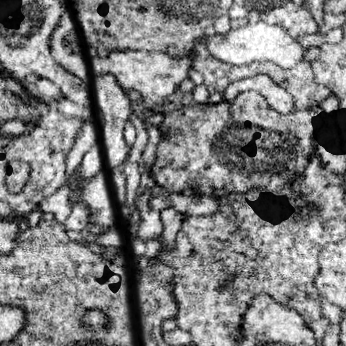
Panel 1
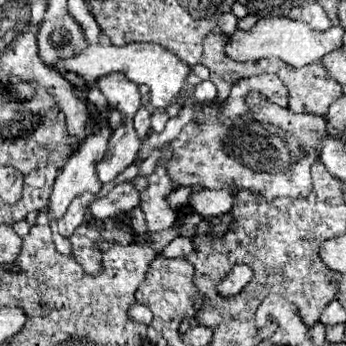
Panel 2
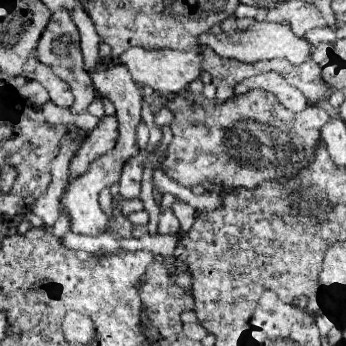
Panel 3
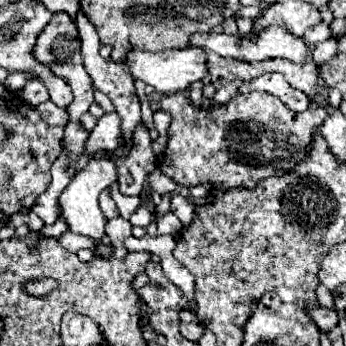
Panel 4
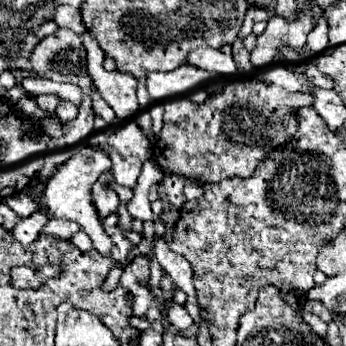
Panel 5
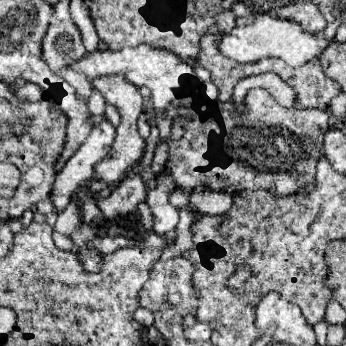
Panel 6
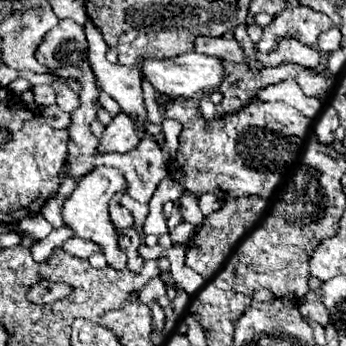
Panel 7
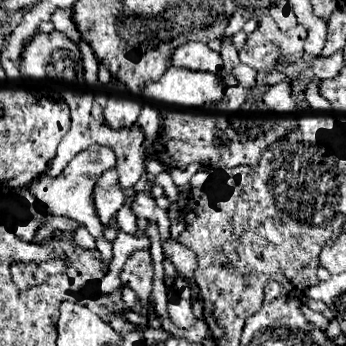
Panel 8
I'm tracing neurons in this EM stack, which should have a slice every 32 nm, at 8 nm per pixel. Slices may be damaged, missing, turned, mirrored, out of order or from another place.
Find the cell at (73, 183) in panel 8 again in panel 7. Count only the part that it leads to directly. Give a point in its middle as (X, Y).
(87, 214)

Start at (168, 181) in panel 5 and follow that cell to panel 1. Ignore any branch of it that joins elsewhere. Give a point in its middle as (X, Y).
(172, 220)

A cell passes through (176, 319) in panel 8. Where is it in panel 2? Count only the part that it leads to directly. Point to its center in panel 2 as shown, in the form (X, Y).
(196, 337)

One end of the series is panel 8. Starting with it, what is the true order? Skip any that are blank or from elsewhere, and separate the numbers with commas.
8, 5, 7, 4, 3, 1, 6, 2

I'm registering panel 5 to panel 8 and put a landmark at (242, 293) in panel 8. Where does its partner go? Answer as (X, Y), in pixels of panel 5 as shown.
(236, 293)

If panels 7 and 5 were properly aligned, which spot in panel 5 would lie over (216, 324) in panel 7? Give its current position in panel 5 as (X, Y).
(221, 319)

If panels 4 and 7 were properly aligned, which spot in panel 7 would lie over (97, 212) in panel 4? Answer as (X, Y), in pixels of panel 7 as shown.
(108, 218)

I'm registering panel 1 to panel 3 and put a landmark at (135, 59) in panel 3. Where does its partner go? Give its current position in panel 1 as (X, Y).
(122, 63)

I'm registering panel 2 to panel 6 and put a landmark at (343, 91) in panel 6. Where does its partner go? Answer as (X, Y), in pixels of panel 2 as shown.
(343, 93)

